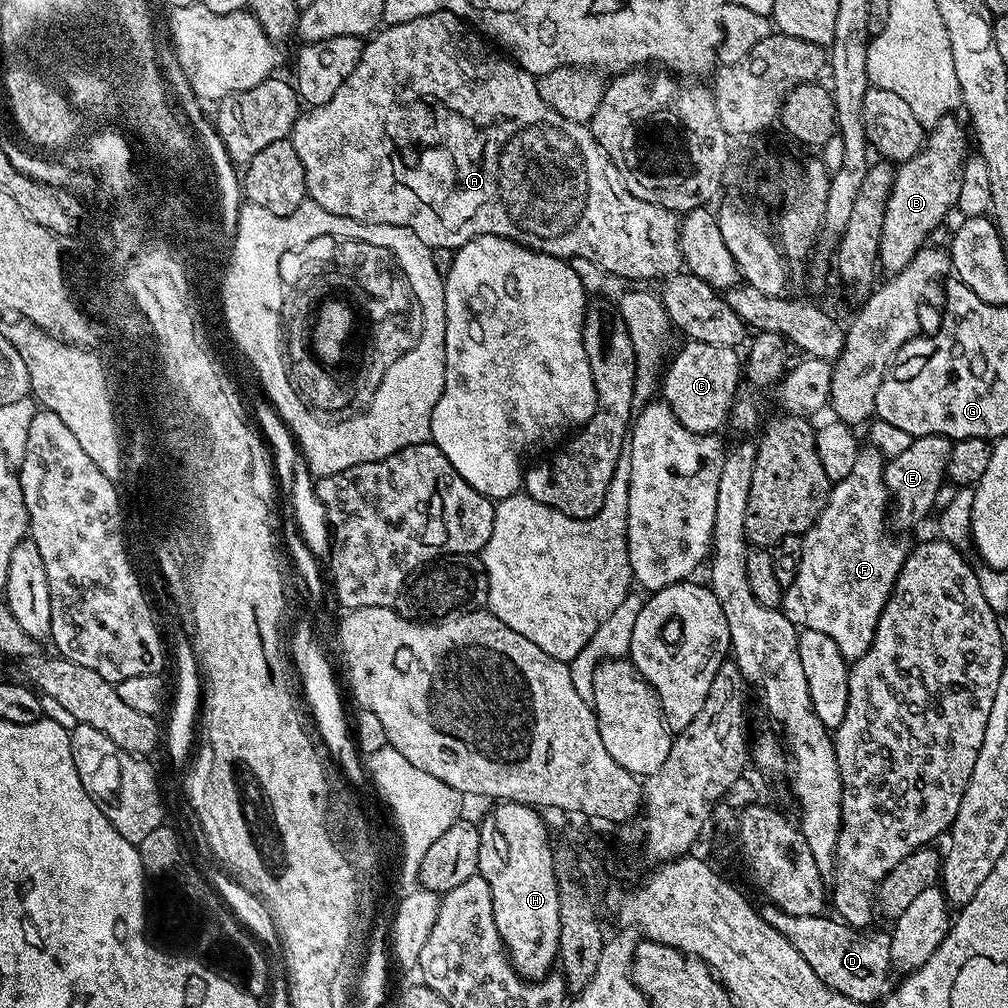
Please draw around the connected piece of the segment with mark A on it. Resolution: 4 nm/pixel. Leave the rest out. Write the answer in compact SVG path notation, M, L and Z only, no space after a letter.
M431 12L410 22L381 27L365 43L358 58L358 66L354 66L350 78L346 78L346 82L338 86L334 98L330 98L330 102L325 104L309 107L296 117L290 139L298 162L302 164L307 195L315 204L322 206L322 210L330 210L330 214L349 216L363 224L389 224L409 228L414 234L418 234L418 238L427 248L457 249L475 236L504 236L516 244L532 248L535 252L559 256L561 260L571 261L572 256L589 260L602 271L609 272L612 276L621 276L624 280L659 281L681 271L680 225L677 213L667 212L665 208L659 208L650 202L642 202L626 191L616 167L596 145L591 131L585 125L570 122L570 118L562 118L562 114L550 110L550 106L546 106L546 102L538 98L536 77L490 46L487 39L477 35L465 21L452 12Z

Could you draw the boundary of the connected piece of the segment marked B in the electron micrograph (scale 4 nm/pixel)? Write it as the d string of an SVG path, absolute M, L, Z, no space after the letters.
M949 114L939 120L927 133L920 152L895 169L892 189L884 206L877 252L879 267L883 271L885 268L885 273L901 272L913 263L929 243L928 235L943 222L948 211L956 208L960 171L964 169L964 158L970 148L965 125L960 125L956 118Z

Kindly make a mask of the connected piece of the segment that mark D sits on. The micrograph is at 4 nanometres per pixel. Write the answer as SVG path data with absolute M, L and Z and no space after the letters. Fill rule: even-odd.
M765 903L763 907L764 921L774 926L774 930L778 930L778 934L782 934L786 942L790 942L790 946L794 946L794 950L798 950L798 954L802 954L806 962L810 962L810 970L814 970L814 974L818 974L818 978L822 978L822 982L826 982L830 990L838 990L838 994L846 994L846 998L854 998L854 1002L862 1002L865 1006L872 1006L875 1000L876 1003L883 1001L884 997L893 991L894 983L892 984L891 976L893 966L890 954L892 937L887 931L872 932L873 930L850 928L843 920L833 918L831 915L828 917L828 914L795 916L786 914L781 908L775 908L770 903Z

